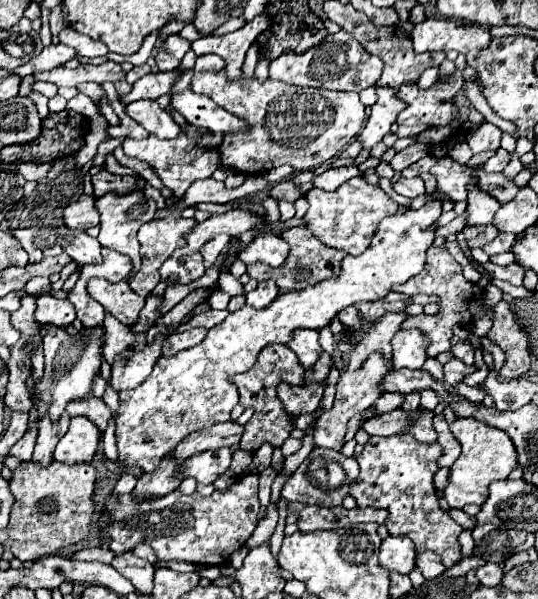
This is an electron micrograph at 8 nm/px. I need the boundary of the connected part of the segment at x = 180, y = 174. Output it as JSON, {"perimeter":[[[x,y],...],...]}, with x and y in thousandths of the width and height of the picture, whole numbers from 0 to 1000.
{"perimeter":[[[377,90],[362,104],[359,154],[381,157],[422,187],[463,204],[467,220],[441,230],[422,227],[422,244],[407,244],[407,224],[385,220],[370,234],[351,234],[344,217],[325,234],[273,227],[270,234],[236,230],[229,250],[236,260],[284,277],[303,307],[329,331],[344,324],[359,301],[388,297],[403,277],[433,280],[452,290],[493,290],[496,284],[541,274],[548,284],[582,284],[626,260],[675,214],[678,177],[664,154],[619,154],[600,147],[556,147],[511,134],[478,137],[478,130],[426,137],[418,130],[418,104],[403,90]]]}

